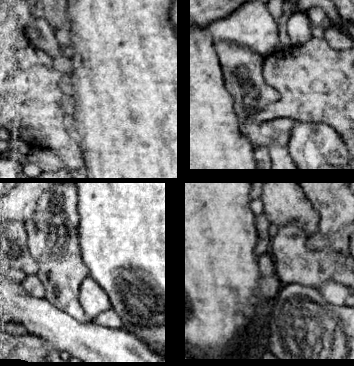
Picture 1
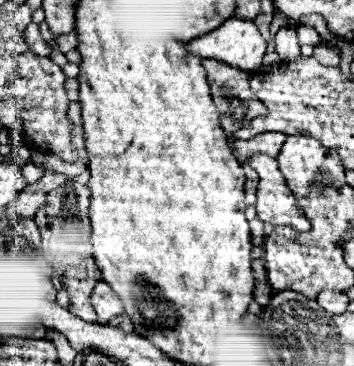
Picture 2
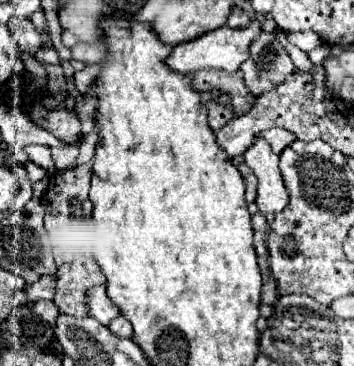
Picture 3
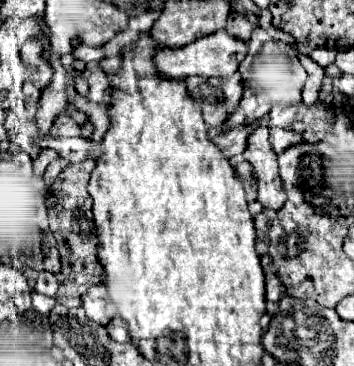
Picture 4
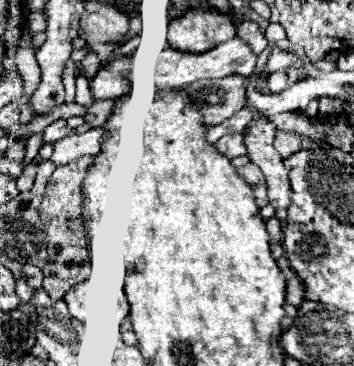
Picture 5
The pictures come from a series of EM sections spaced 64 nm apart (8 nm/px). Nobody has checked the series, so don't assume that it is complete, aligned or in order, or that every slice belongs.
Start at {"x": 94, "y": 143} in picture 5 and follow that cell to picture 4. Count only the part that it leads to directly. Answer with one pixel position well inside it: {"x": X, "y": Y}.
{"x": 77, "y": 150}

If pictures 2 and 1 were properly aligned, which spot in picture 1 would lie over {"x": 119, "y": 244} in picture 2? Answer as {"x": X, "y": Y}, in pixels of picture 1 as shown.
{"x": 106, "y": 240}

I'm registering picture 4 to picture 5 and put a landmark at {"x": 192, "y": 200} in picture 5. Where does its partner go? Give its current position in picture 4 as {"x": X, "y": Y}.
{"x": 182, "y": 198}

